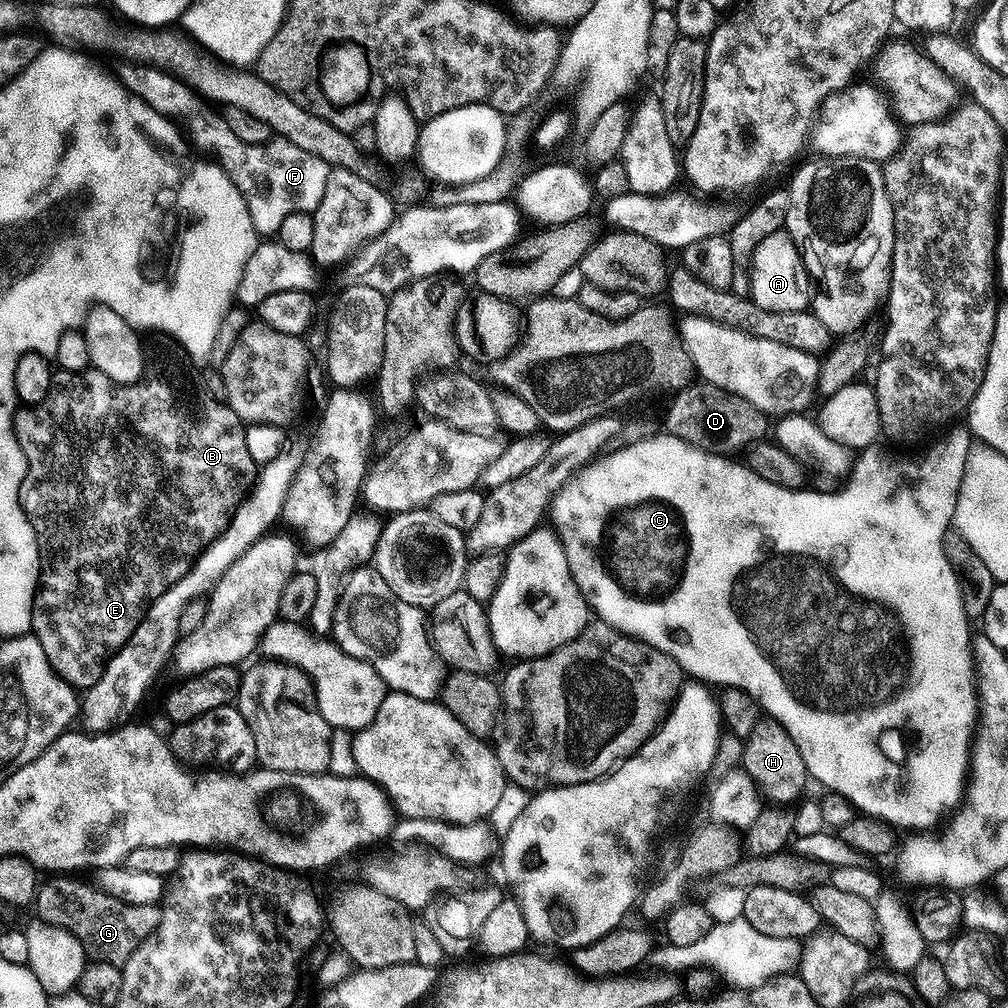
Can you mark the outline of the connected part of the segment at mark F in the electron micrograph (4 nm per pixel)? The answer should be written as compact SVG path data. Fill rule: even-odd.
M124 62L119 65L118 79L124 87L141 96L150 107L158 110L166 118L177 116L184 120L192 140L204 152L213 152L215 163L238 186L242 198L246 198L246 206L250 210L250 222L254 222L257 237L275 237L278 226L289 214L316 211L318 202L322 202L322 194L326 190L330 165L322 162L314 154L306 154L294 142L283 138L269 138L261 144L242 142L226 126L223 115L219 111L211 112L205 101L197 96L187 84L184 84L168 72L160 68L150 68L146 64Z

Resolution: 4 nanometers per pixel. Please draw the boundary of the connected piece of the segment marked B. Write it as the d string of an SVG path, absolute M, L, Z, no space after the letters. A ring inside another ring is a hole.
M172 342L160 344L156 352L160 357L156 361L149 363L146 368L146 375L137 381L136 384L116 384L110 378L104 380L104 460L94 460L96 456L88 452L88 448L74 438L74 388L80 388L76 373L59 369L52 375L51 386L48 387L47 396L41 404L29 405L17 409L13 415L13 430L18 444L22 447L23 457L27 462L27 474L19 487L20 508L26 514L27 521L35 532L36 539L40 544L40 580L36 583L36 593L32 599L32 630L31 635L42 642L42 650L46 650L46 658L50 666L62 677L66 683L72 685L77 690L87 690L102 678L104 666L107 661L104 659L102 644L94 644L92 638L80 640L80 636L74 636L74 616L76 616L76 604L72 602L74 596L74 570L78 570L80 560L98 560L98 552L110 552L110 564L176 564L176 550L184 550L184 568L189 572L196 560L204 553L212 541L217 540L223 532L228 529L228 524L232 521L239 506L245 500L248 493L251 493L253 485L256 483L258 466L254 458L250 458L250 446L247 445L247 431L243 420L234 414L234 410L224 400L215 400L213 396L206 396L200 391L195 383L192 384L184 377L184 372L171 360L170 357L178 352L177 345Z

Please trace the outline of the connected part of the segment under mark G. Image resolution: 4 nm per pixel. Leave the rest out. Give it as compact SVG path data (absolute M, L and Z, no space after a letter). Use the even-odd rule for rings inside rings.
M56 874L48 878L45 884L43 881L36 889L35 915L47 924L74 934L89 961L101 960L107 964L122 966L141 942L156 929L160 917L159 907L156 904L127 904L118 898L110 898L110 894L106 894L93 883L83 884L76 879L80 878Z

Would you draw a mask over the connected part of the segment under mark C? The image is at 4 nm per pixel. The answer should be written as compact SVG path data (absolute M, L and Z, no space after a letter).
M960 426L953 432L948 432L925 456L920 456L917 460L911 460L908 456L895 456L892 452L887 452L884 448L868 446L863 449L861 456L855 457L843 481L844 489L841 492L808 492L809 490L797 490L795 488L783 488L774 486L774 482L766 482L766 478L758 478L748 469L747 463L738 461L736 458L718 456L714 452L707 452L698 444L693 444L677 436L659 434L646 438L644 441L634 442L633 445L626 445L616 452L601 454L591 463L577 468L576 472L569 477L555 496L550 501L550 521L551 527L557 536L560 537L560 544L564 547L566 562L570 562L570 574L574 582L580 587L580 593L587 598L589 609L596 612L603 623L617 628L619 632L626 636L635 636L636 639L646 642L651 648L662 650L674 662L680 664L681 669L689 677L703 682L709 686L720 684L724 688L741 688L750 698L754 698L756 703L771 719L784 727L786 734L794 738L794 746L798 746L798 754L802 754L802 762L806 762L806 770L813 781L821 784L821 789L829 792L837 792L846 797L852 803L852 807L857 813L865 816L872 816L875 820L882 820L886 824L891 824L897 829L908 828L906 830L925 829L936 816L936 814L957 794L959 793L964 765L966 762L966 728L968 726L968 703L974 700L974 670L973 658L970 651L970 635L968 636L968 620L964 617L965 603L960 599L959 581L955 571L944 554L944 534L949 531L951 523L951 508L955 504L955 491L959 487L959 479L963 472L964 458L968 448L971 447L972 440L967 427Z

